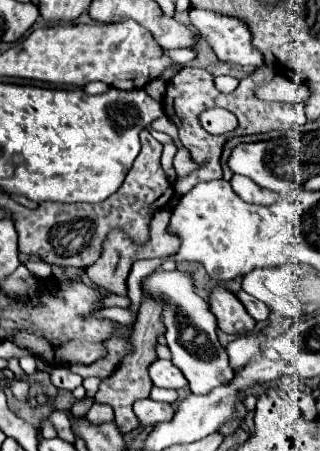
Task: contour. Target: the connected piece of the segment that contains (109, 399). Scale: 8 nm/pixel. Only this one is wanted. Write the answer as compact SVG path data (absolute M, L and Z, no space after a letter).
M149 296L143 298L143 304L139 308L139 314L137 314L137 322L133 326L133 332L129 336L129 344L131 344L131 352L119 362L119 368L115 368L115 372L107 378L107 380L101 380L99 384L99 390L95 394L95 400L97 402L103 402L103 404L111 404L113 410L115 410L115 420L117 420L117 426L121 428L121 432L129 432L133 430L139 420L137 416L133 414L131 406L135 400L139 398L147 398L149 396L149 390L153 386L149 374L147 374L147 366L157 358L155 356L155 344L157 344L157 334L163 334L163 326L161 326L161 306L159 302L151 300Z

